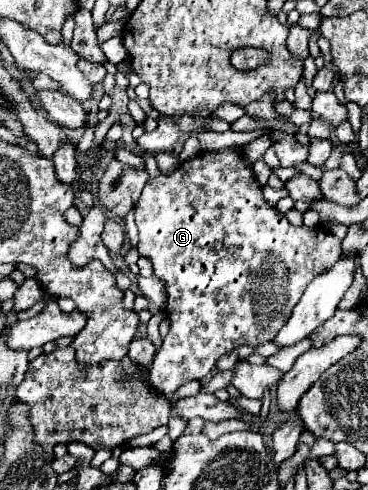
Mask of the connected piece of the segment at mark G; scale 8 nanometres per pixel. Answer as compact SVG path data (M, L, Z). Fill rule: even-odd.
M219 149L219 151L203 151L199 155L195 155L193 159L181 163L173 173L165 175L165 173L159 173L155 179L147 181L139 201L137 201L137 207L135 207L135 223L139 227L139 255L141 257L147 257L151 259L153 263L153 269L155 269L155 275L159 279L165 281L167 285L167 315L169 315L169 321L171 321L171 329L167 333L167 337L163 339L163 347L161 351L155 353L155 359L153 359L153 367L151 367L151 387L157 391L157 393L163 393L163 395L171 395L175 393L181 385L189 383L189 381L195 381L195 379L203 379L217 363L217 359L227 353L227 351L233 351L235 347L239 345L251 345L251 347L257 347L261 343L267 343L267 341L273 341L275 335L281 331L281 327L287 323L287 319L291 317L291 311L293 307L299 303L305 287L311 283L313 277L317 277L319 273L323 273L323 269L331 267L335 261L340 259L342 248L341 241L329 233L327 227L293 227L285 215L281 215L277 211L277 205L275 203L267 203L263 199L263 187L259 185L259 181L255 179L253 175L253 169L251 169L251 163L243 157L243 151L241 149Z

